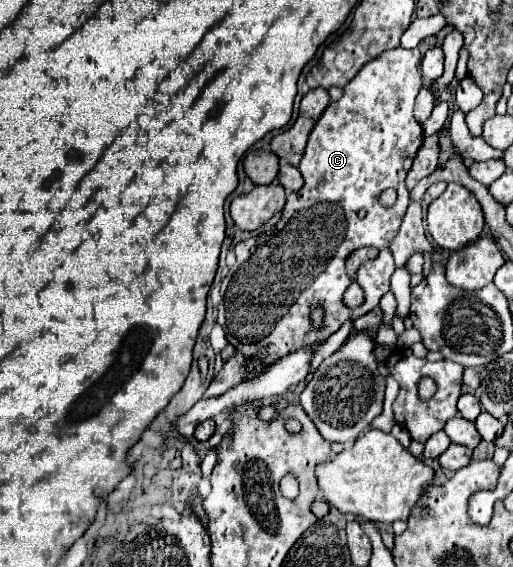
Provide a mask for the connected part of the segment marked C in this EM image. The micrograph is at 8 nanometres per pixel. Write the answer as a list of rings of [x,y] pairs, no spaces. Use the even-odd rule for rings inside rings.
[[[394,48],[382,52],[376,60],[368,62],[346,84],[342,98],[338,102],[330,102],[324,114],[318,118],[316,126],[312,128],[306,152],[298,166],[304,176],[304,186],[298,192],[286,196],[286,206],[282,210],[282,218],[278,220],[276,228],[236,244],[234,248],[236,266],[230,270],[232,276],[220,302],[222,314],[218,314],[218,322],[222,324],[228,342],[234,344],[238,352],[254,360],[254,372],[272,364],[272,360],[276,360],[278,356],[294,352],[300,346],[312,346],[328,340],[330,334],[334,334],[344,320],[348,318],[356,320],[358,316],[364,316],[374,306],[378,306],[380,298],[390,290],[390,276],[396,270],[390,252],[390,242],[400,230],[402,218],[410,204],[406,174],[424,140],[422,126],[412,116],[414,100],[422,88],[418,62],[420,62],[418,48],[412,50]],[[384,188],[394,188],[398,192],[398,200],[392,208],[384,208],[378,202],[378,194]],[[360,208],[366,210],[364,220],[358,218]],[[362,246],[376,246],[380,254],[378,258],[366,262],[358,270],[356,282],[364,290],[364,304],[358,308],[350,308],[344,304],[344,292],[350,286],[344,262],[352,250]],[[314,308],[322,308],[324,312],[320,328],[312,326],[310,312]]]

